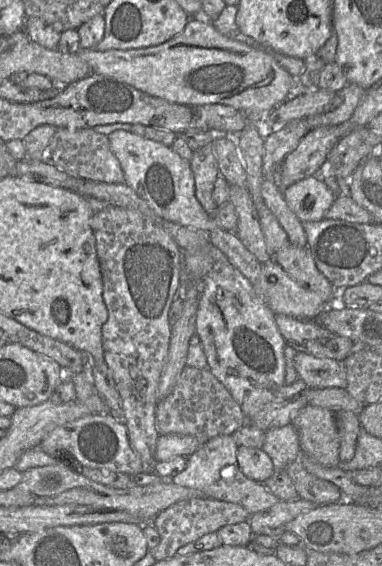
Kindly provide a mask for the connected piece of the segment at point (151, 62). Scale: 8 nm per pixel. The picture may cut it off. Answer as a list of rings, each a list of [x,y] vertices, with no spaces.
[[[204,17],[190,18],[184,30],[172,39],[152,47],[130,50],[108,50],[100,52],[94,49],[80,50],[92,74],[112,77],[126,83],[150,96],[164,99],[170,103],[199,107],[208,104],[224,104],[244,112],[247,125],[236,137],[237,148],[246,171],[247,188],[257,210],[264,205],[261,195],[263,182],[263,151],[266,137],[265,122],[268,115],[283,103],[295,90],[296,78],[282,68],[270,52],[259,50],[244,43],[232,40],[219,33],[212,22]]]

